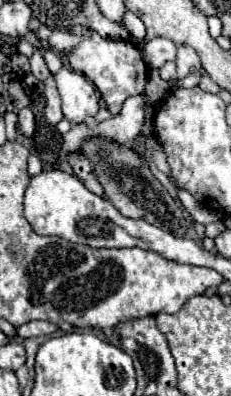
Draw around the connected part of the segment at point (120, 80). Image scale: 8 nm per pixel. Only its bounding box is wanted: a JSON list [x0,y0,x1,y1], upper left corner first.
[65,32,149,114]

